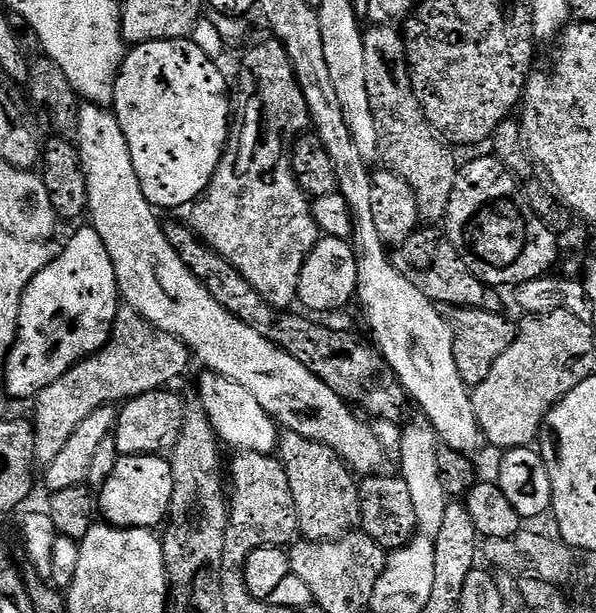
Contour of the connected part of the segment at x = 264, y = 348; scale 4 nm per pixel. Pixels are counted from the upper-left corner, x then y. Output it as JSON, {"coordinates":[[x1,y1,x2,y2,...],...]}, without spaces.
{"coordinates":[[83,103,79,106,79,131,77,134,77,144,79,154,81,155,81,167,85,171,85,183,89,187,89,203,87,204,87,213,91,217,91,225,95,228,95,233,99,236,99,241,103,244,103,249,107,252,109,267,117,275,117,287,122,304,128,309,137,311,137,315,152,325,153,328,161,330,163,333,173,335,180,341,182,345,186,345,191,350,194,360,203,364,204,370,219,375,225,375,227,379,233,379,233,383,241,383,241,387,245,387,245,391,249,391,249,395,253,395,253,399,257,399,257,403,261,403,263,410,271,416,284,430,292,433,300,433,314,441,320,441,328,445,330,449,336,449,339,456,347,462,348,466,356,474,359,475,375,475,380,472,379,469,383,465,383,445,379,442,379,437,366,425,366,420,358,421,354,417,352,406,343,401,337,394,332,391,328,385,321,383,321,379,317,379,317,375,313,375,313,371,309,371,309,367,305,367,305,363,297,363,297,359,293,359,293,355,289,355,281,347,277,347,269,339,265,339,265,335,257,335,257,331,253,331,253,327,246,325,240,317,235,317,229,311,225,311,225,307,221,307,221,303,217,303,217,299,213,299,213,295,209,295,209,291,197,279,197,275,193,275,193,271,189,271,189,267,185,267,185,263,181,259,181,255,173,247,173,243,169,243,169,239,165,239,165,231,163,230,164,222,159,221,160,214,157,212,156,206,145,199,145,191,141,191,141,183,137,179,137,171,133,171,133,155,129,151,129,143,125,143,125,131,121,131,121,123,115,117,114,112,110,108,101,105,92,105]]}

